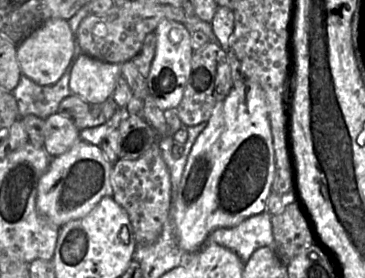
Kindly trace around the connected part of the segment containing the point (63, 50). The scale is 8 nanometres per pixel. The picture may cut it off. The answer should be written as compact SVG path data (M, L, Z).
M50 19L16 48L17 61L24 76L38 85L53 85L62 77L74 52L74 35L64 19Z

